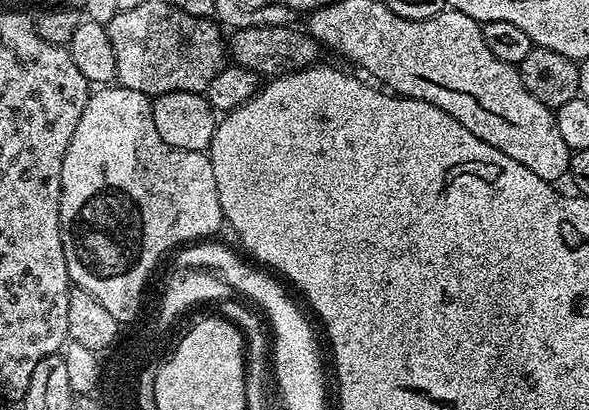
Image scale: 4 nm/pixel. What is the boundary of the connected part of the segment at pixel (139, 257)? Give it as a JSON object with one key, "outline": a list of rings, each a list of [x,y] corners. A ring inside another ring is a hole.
{"outline":[[[106,85],[95,90],[90,100],[84,105],[84,113],[80,113],[80,121],[72,133],[72,141],[64,153],[64,165],[60,169],[60,237],[64,249],[64,261],[68,265],[68,277],[73,286],[84,289],[116,317],[120,325],[129,325],[139,318],[138,310],[142,307],[142,290],[158,263],[158,258],[166,250],[177,248],[179,245],[189,245],[195,241],[214,237],[221,227],[224,227],[222,210],[220,209],[220,197],[216,189],[216,173],[212,173],[212,161],[206,151],[181,151],[164,141],[156,130],[154,120],[154,104],[151,96],[144,93],[136,93],[136,89],[128,89],[121,85]]]}

